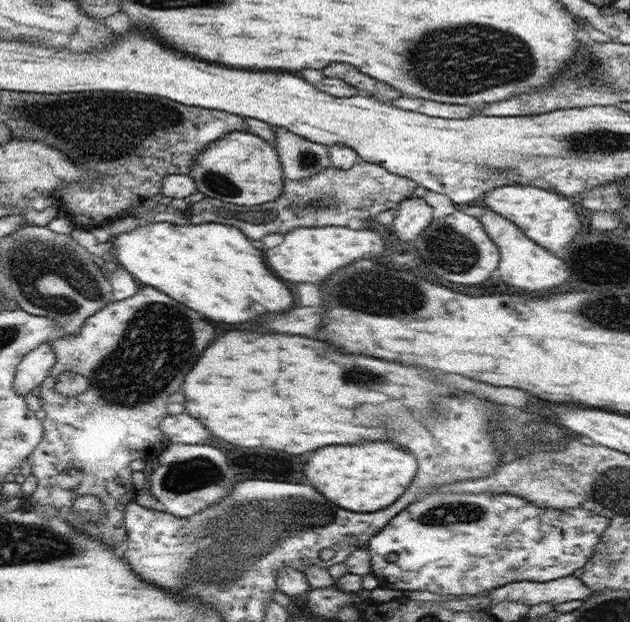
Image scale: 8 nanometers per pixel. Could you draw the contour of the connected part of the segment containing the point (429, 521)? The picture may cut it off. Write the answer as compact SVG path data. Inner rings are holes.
M425 493L423 499L411 503L407 509L403 509L397 517L383 527L375 537L369 539L369 554L371 554L371 571L378 579L378 587L383 589L400 589L405 592L411 591L432 591L439 595L467 595L474 596L488 589L493 591L504 585L529 580L532 582L548 582L552 579L559 579L571 575L576 569L583 568L587 560L593 555L595 547L601 538L602 532L605 531L609 520L605 516L595 514L595 512L585 508L544 508L539 507L530 501L523 499L523 496L511 494L492 494L492 493ZM389 553L397 553L396 561L387 561Z

